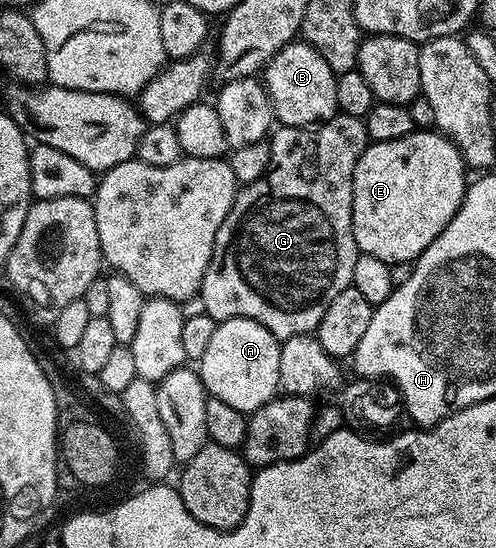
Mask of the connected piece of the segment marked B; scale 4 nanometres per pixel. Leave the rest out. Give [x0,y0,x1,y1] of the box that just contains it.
[261,40,339,128]

